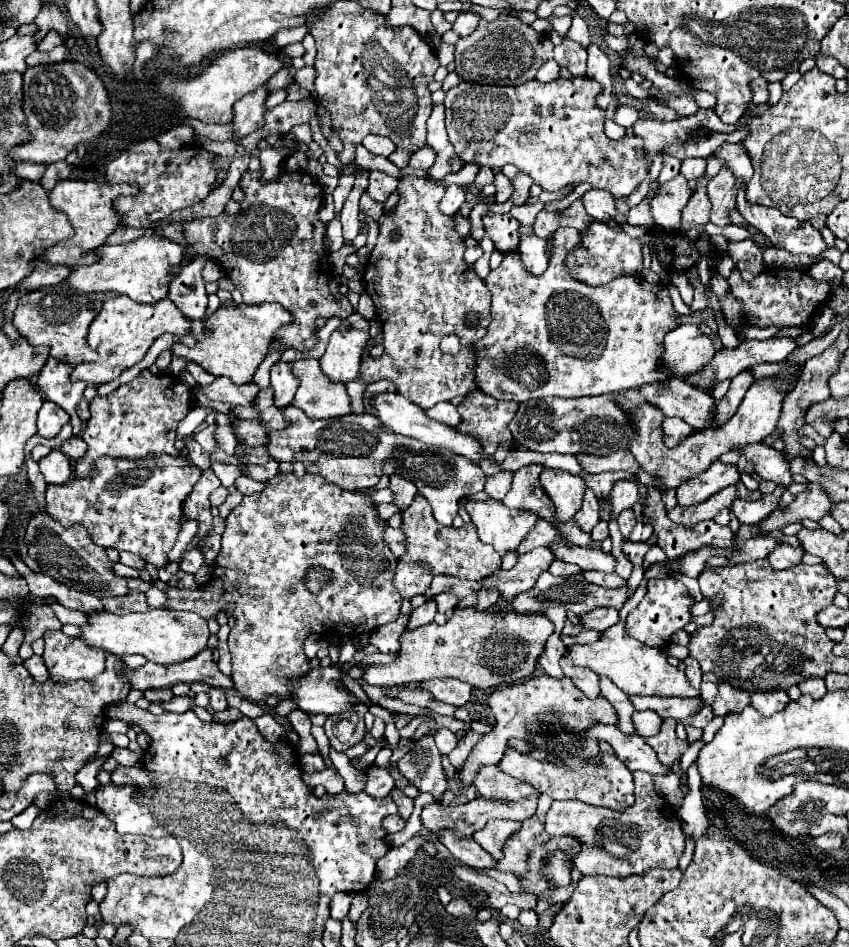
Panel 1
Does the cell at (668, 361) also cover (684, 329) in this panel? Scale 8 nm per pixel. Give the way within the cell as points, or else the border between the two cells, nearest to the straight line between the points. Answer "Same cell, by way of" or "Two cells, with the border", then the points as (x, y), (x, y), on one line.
Same cell, by way of (682, 345)

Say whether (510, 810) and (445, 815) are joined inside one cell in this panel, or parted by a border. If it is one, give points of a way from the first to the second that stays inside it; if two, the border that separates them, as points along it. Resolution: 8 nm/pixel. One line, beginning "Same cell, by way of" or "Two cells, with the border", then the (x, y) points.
Same cell, by way of (447, 811)

